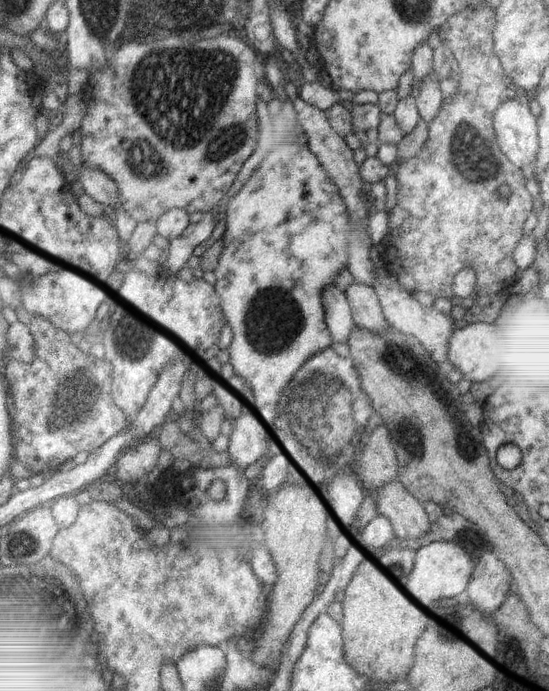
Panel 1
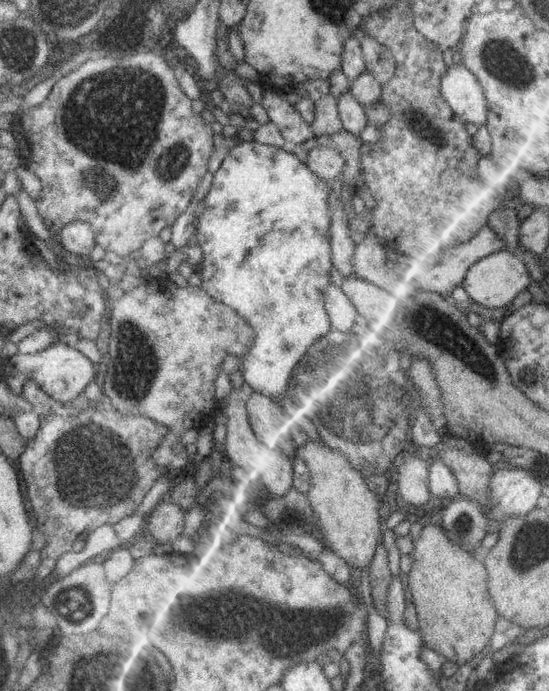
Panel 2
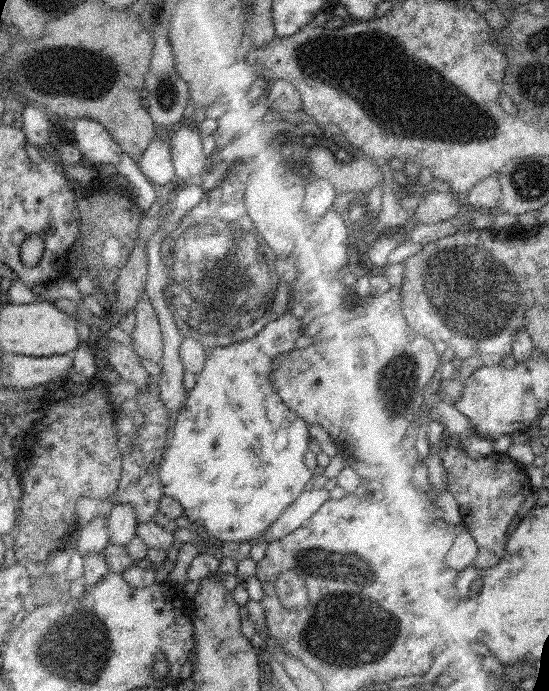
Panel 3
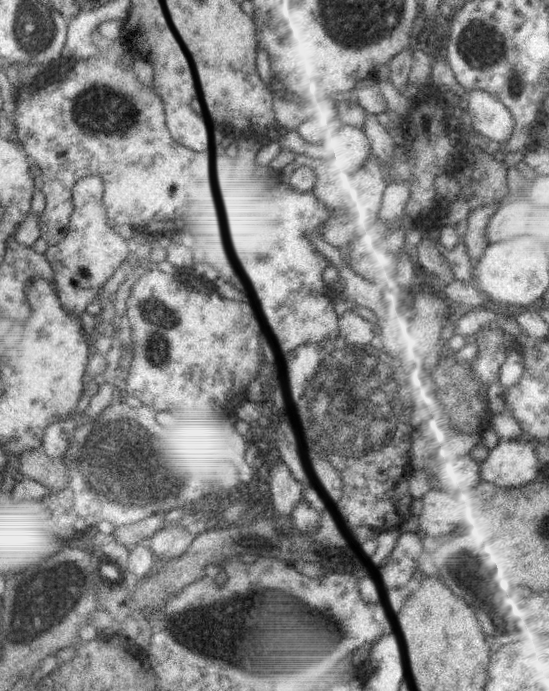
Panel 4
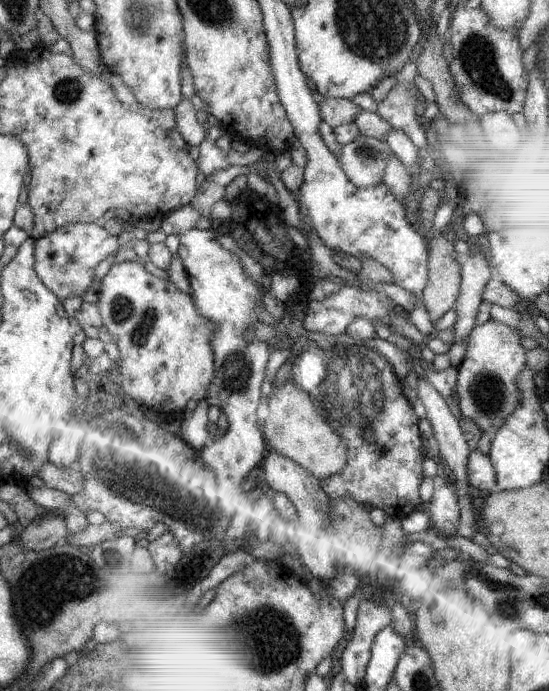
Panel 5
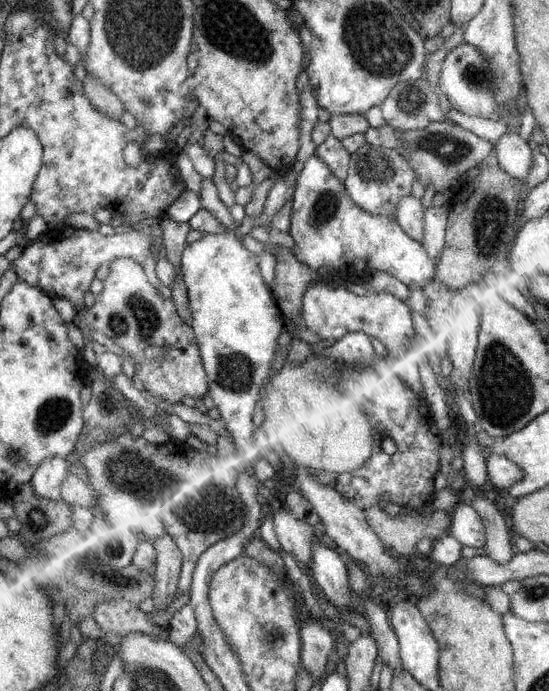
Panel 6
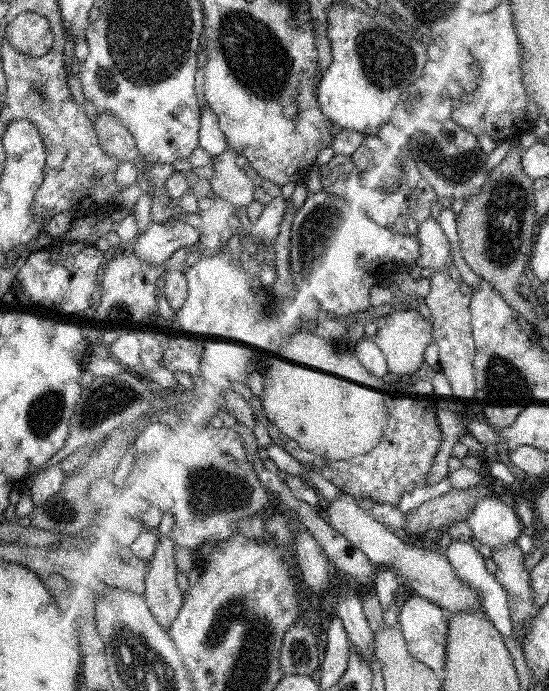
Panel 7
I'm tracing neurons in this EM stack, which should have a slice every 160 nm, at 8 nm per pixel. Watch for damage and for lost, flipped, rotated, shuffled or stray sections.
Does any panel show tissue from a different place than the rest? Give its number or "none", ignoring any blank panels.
none

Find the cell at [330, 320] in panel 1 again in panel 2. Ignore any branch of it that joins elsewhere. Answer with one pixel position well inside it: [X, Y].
[342, 313]

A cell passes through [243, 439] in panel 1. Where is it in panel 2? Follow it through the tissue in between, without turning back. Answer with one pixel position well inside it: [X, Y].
[276, 469]

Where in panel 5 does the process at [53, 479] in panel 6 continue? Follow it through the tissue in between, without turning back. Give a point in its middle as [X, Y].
[65, 453]

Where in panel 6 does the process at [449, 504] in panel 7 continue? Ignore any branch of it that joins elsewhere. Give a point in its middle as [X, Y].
[400, 534]

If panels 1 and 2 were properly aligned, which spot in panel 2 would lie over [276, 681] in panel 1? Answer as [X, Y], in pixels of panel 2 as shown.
[364, 669]

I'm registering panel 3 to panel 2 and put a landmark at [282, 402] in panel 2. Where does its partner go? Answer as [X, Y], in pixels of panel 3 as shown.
[286, 300]

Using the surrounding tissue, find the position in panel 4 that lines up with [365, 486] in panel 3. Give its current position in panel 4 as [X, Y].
[158, 250]

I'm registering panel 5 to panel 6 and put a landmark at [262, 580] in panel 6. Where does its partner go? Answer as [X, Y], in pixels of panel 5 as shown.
[263, 587]

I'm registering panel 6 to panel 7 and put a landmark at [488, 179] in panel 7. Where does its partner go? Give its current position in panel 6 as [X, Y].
[479, 182]

